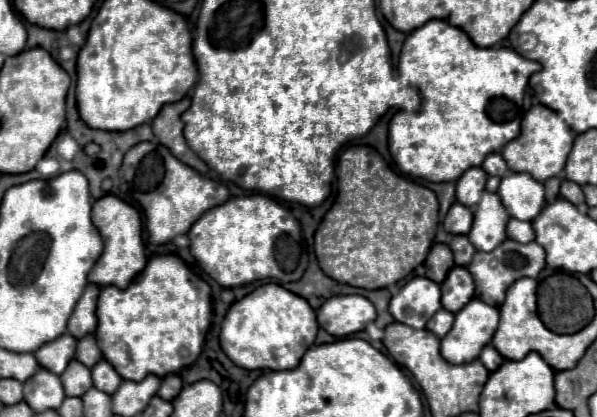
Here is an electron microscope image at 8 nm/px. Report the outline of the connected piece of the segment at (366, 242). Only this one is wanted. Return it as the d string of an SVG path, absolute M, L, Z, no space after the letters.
M372 146L346 148L338 158L336 178L336 202L314 234L314 252L324 274L336 282L368 290L386 288L406 278L424 262L434 242L438 228L436 194L396 174Z

